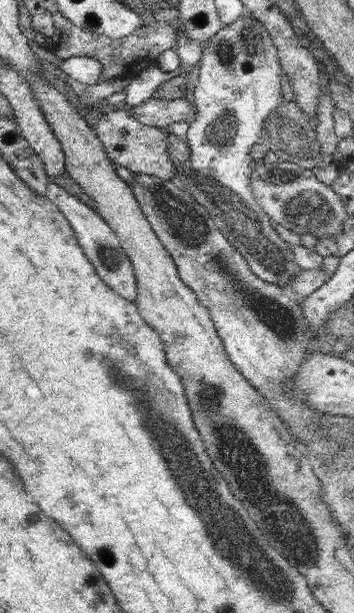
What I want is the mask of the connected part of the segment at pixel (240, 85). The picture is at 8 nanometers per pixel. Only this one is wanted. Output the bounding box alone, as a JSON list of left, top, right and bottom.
[173,16,300,288]

